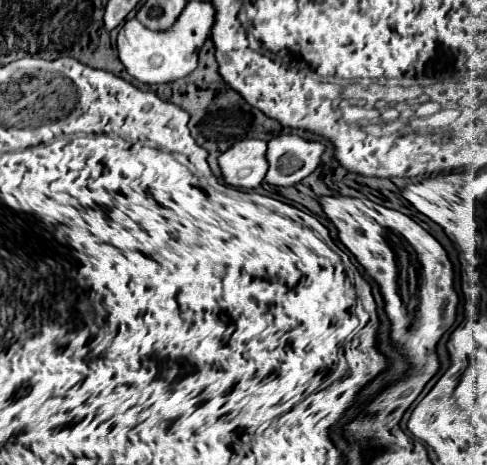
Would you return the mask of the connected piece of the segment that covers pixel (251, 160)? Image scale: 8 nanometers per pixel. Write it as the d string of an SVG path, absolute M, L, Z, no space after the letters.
M241 139L233 143L219 157L219 167L227 185L255 189L263 183L269 169L267 143L261 139Z

